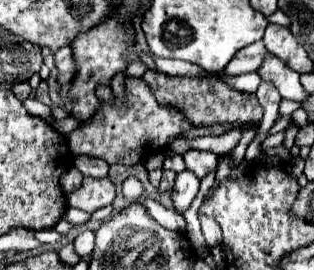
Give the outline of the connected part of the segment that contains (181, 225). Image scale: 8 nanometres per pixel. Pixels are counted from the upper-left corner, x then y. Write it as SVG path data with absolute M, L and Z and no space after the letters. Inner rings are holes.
M140 198L138 202L148 208L150 216L152 216L160 226L164 226L164 228L168 228L168 230L178 230L178 232L184 232L184 230L186 230L186 220L184 220L184 216L180 216L180 214L174 212L172 208L166 208L166 206L162 206L160 202L150 200L150 198L148 198L148 200Z

